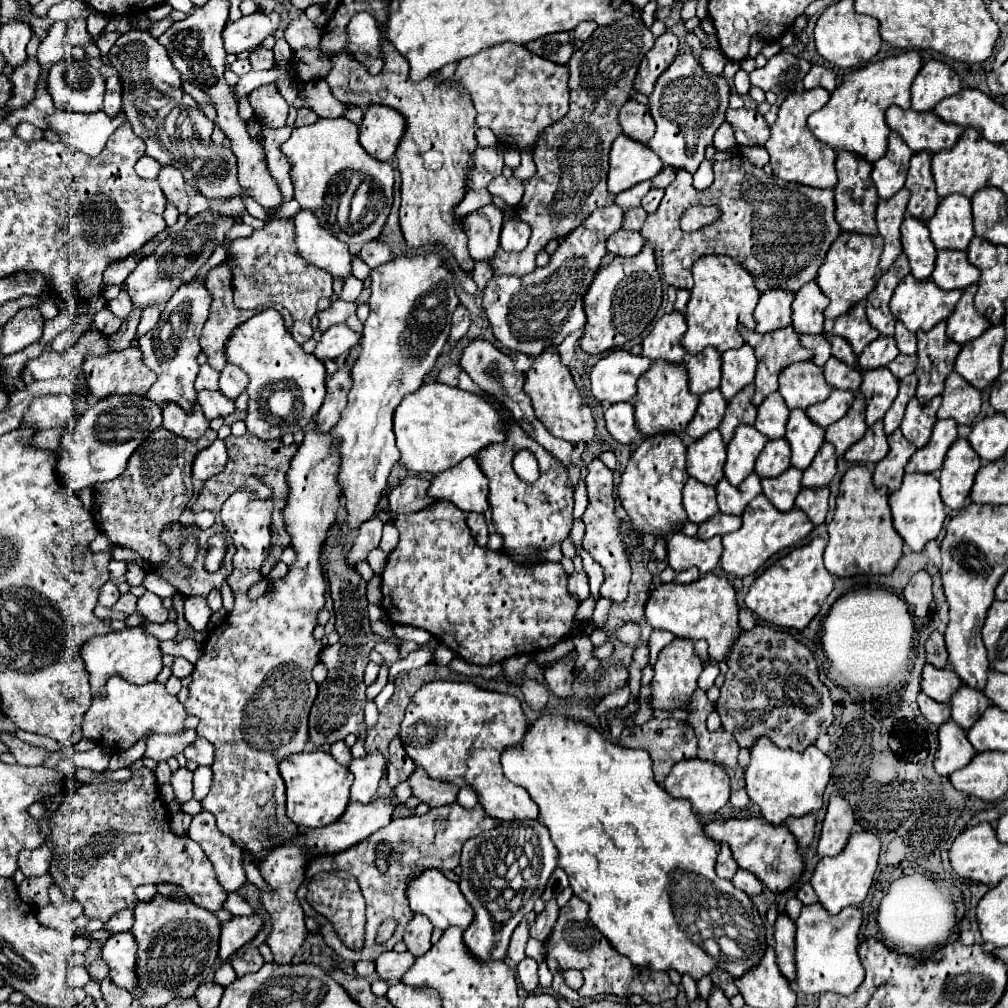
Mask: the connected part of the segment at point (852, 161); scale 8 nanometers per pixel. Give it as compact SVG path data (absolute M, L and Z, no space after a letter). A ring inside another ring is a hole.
M837 151L837 177L839 183L833 189L835 191L835 219L841 225L843 231L855 231L855 233L865 233L865 235L875 235L877 225L875 225L875 209L877 209L877 191L871 181L871 163L867 159L859 159L859 155L851 151Z

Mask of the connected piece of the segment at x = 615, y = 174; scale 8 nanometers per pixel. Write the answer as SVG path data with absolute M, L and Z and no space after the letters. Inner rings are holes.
M621 133L611 147L607 187L617 195L641 181L653 179L661 169L661 159L647 145Z

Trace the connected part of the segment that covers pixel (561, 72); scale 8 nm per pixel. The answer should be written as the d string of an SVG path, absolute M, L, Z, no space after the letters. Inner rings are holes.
M501 43L461 59L453 79L471 93L477 109L475 123L491 127L503 145L533 147L539 133L569 111L567 65L555 65L515 43Z

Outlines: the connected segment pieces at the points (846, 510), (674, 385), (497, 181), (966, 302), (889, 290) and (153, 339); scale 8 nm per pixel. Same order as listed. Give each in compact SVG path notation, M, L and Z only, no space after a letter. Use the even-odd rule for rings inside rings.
M853 465L841 479L837 507L829 525L829 543L825 549L825 567L835 577L849 575L889 575L901 555L905 543L899 539L891 523L889 491L877 489L865 465Z
M653 363L651 369L639 377L637 383L637 401L635 401L635 419L639 431L649 437L657 433L683 433L685 425L693 419L697 411L699 395L689 391L689 375L685 363L681 367L671 367L671 363Z
M495 177L493 183L489 185L489 193L503 197L507 205L517 207L517 205L519 205L519 199L523 197L523 185L521 185L521 181L515 179L515 177L509 177L509 179L505 179L505 177Z
M977 285L967 287L955 311L947 319L947 337L959 345L965 345L967 341L977 339L991 327L991 323L987 323L987 319L983 319L973 305L975 291L977 291Z
M901 253L897 261L889 267L889 271L883 273L871 295L867 295L867 319L881 335L891 337L895 333L895 317L889 309L889 299L899 281L907 273L909 273L909 259L905 253Z
M195 277L191 283L183 283L183 287L179 287L179 291L169 299L169 303L163 305L157 325L149 333L139 337L139 347L143 351L145 365L157 373L157 381L151 387L151 391L147 391L147 399L155 403L175 401L183 409L187 411L191 409L191 405L197 399L193 383L199 373L197 363L197 357L201 353L199 335L203 323L207 321L209 307L211 307L211 293L207 291L205 281L201 277Z

